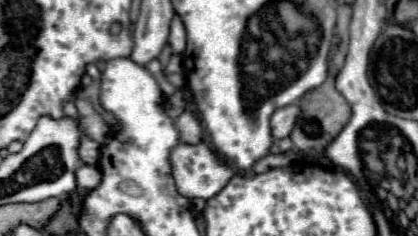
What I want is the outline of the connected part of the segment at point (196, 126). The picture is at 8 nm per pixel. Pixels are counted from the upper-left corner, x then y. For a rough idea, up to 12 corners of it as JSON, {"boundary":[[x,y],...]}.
{"boundary":[[185,110],[177,118],[181,142],[201,140],[199,116]]}

